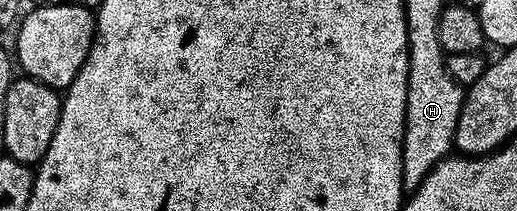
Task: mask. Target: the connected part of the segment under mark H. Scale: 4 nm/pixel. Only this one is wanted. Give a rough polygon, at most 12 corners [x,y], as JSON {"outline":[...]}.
{"outline":[[435,22],[407,23],[403,189],[452,153],[464,87]]}

